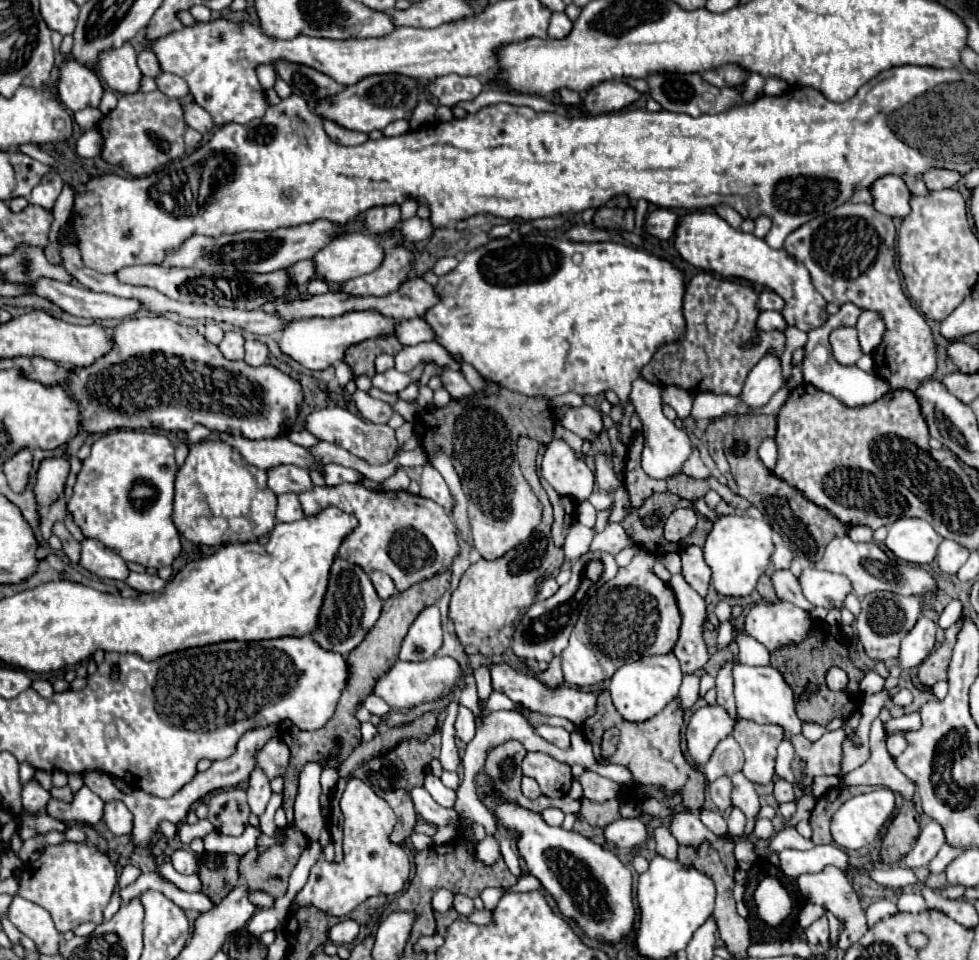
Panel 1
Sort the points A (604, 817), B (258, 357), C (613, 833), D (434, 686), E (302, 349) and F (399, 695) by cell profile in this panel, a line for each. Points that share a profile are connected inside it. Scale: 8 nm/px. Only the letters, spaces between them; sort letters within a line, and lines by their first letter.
A
B
C
D F
E

